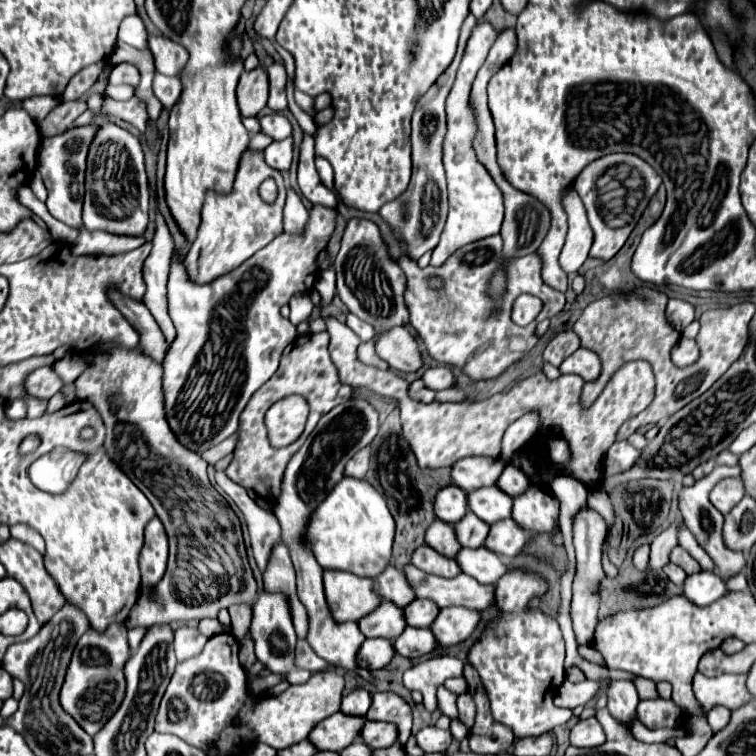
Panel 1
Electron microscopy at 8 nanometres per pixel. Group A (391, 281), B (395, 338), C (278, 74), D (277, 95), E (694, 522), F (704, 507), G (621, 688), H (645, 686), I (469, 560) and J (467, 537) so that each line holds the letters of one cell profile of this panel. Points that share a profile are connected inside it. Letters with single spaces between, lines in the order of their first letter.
A
B
C D
E F
G
H
I
J

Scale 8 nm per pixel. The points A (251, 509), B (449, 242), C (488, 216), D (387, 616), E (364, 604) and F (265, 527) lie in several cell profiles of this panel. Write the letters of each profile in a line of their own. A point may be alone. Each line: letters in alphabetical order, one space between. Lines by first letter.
A F
B C
D
E

